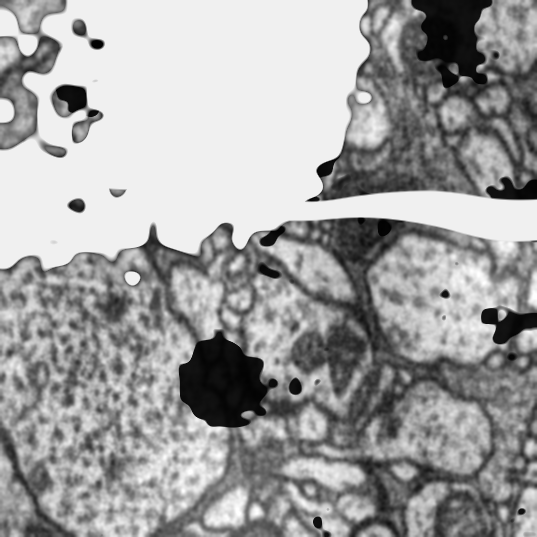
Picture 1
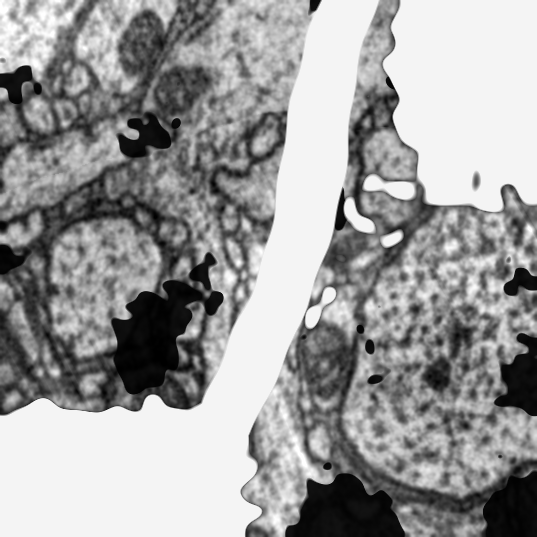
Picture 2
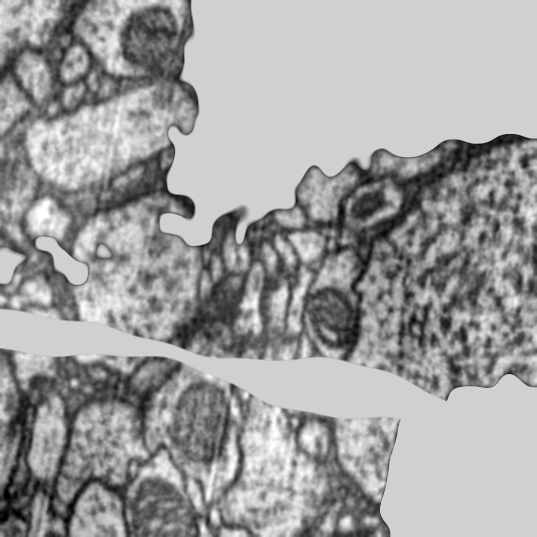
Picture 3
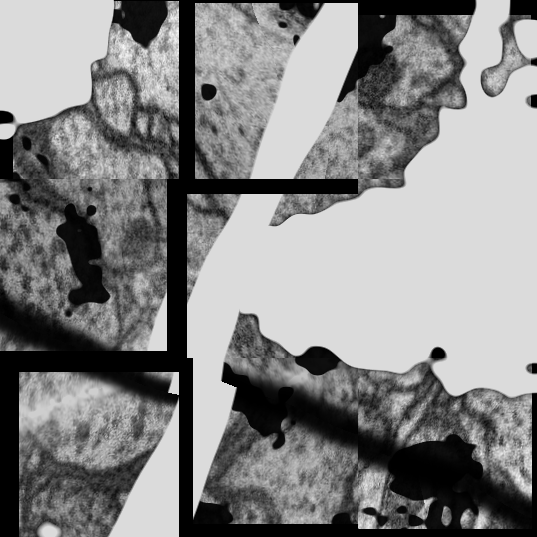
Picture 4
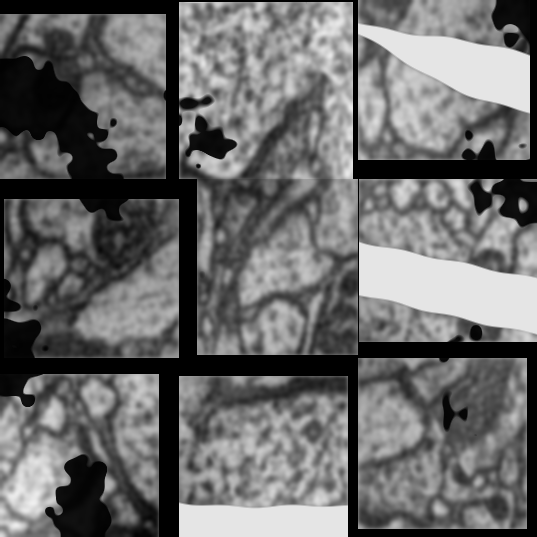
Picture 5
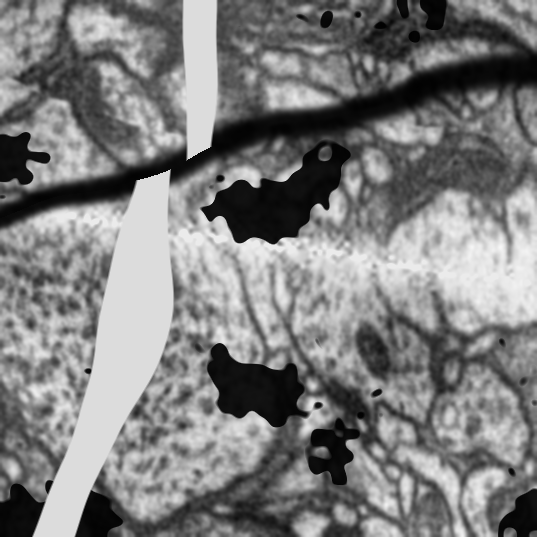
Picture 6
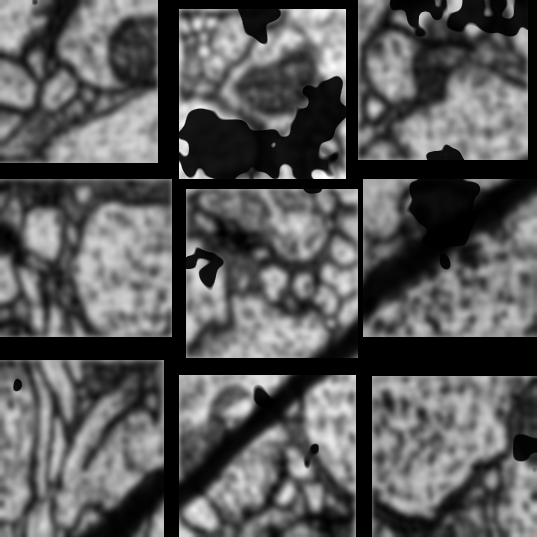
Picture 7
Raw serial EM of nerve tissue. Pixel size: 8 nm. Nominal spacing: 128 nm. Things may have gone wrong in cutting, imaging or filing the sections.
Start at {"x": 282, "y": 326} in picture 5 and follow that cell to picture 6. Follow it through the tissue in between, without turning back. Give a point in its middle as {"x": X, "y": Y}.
{"x": 478, "y": 490}

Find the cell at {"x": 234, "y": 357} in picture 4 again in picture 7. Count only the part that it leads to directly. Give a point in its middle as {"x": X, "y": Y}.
{"x": 343, "y": 281}

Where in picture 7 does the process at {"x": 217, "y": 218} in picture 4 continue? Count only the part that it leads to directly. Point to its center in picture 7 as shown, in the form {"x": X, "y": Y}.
{"x": 376, "y": 200}

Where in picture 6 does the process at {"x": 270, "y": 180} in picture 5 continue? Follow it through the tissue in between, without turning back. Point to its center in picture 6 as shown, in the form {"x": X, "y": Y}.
{"x": 451, "y": 371}

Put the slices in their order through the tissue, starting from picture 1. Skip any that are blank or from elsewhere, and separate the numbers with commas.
1, 6, 5, 7, 3, 2, 4

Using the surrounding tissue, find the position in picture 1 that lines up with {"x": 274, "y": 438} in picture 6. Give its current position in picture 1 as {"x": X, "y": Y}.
{"x": 213, "y": 453}

